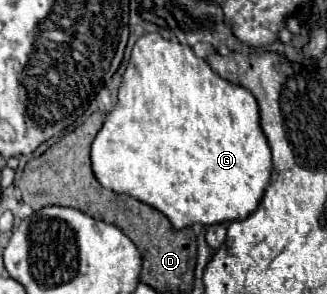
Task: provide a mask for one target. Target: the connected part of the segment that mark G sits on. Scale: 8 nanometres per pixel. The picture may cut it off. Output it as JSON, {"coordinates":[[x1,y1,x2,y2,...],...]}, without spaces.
{"coordinates":[[149,33,137,39,129,65,125,69,123,75,123,83,119,89,119,101,115,105,115,109,111,113,107,113,107,119,101,127,101,131,97,133,93,145,91,145,91,165,93,165,93,173,97,177,97,181,105,187,111,189,115,193,125,193,131,195,151,207,155,207,157,211,161,211,175,229,183,229,183,227,191,227,195,223,209,227,209,225,219,225,219,223,231,223,231,221,241,221,247,219,257,207,259,207,259,199,265,193,265,187,269,185,269,177,271,177,271,149,269,143,263,135,261,123,259,123,259,105,257,99,253,97,251,91,247,91,241,85,233,85,225,79,221,79,209,65,205,59,195,57,195,53,191,51,191,47,181,45,181,43,173,43,163,39,159,33]]}

